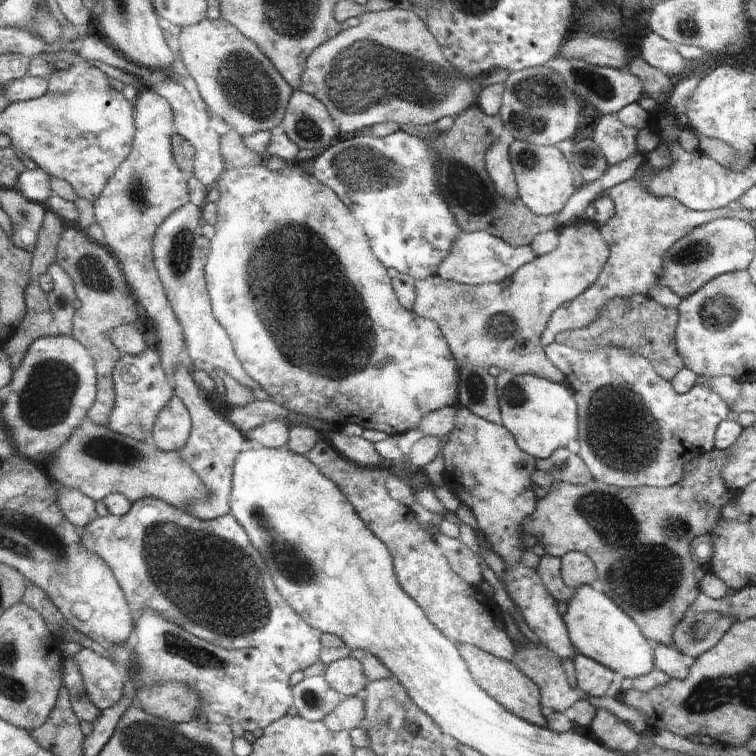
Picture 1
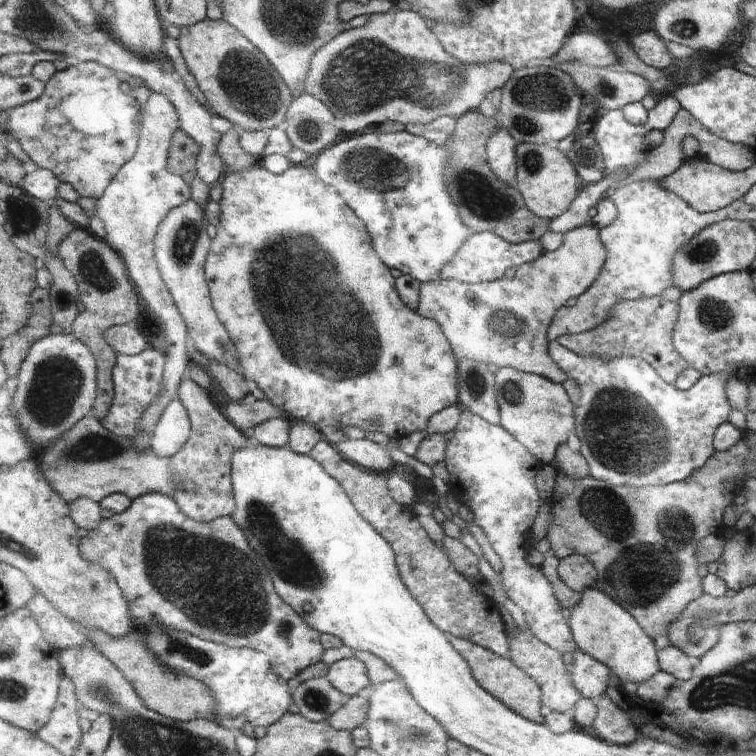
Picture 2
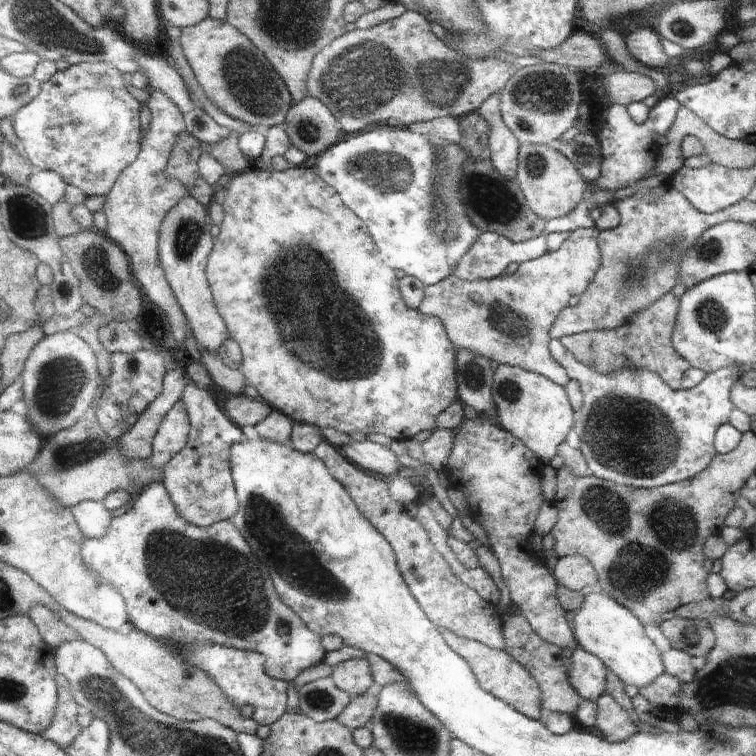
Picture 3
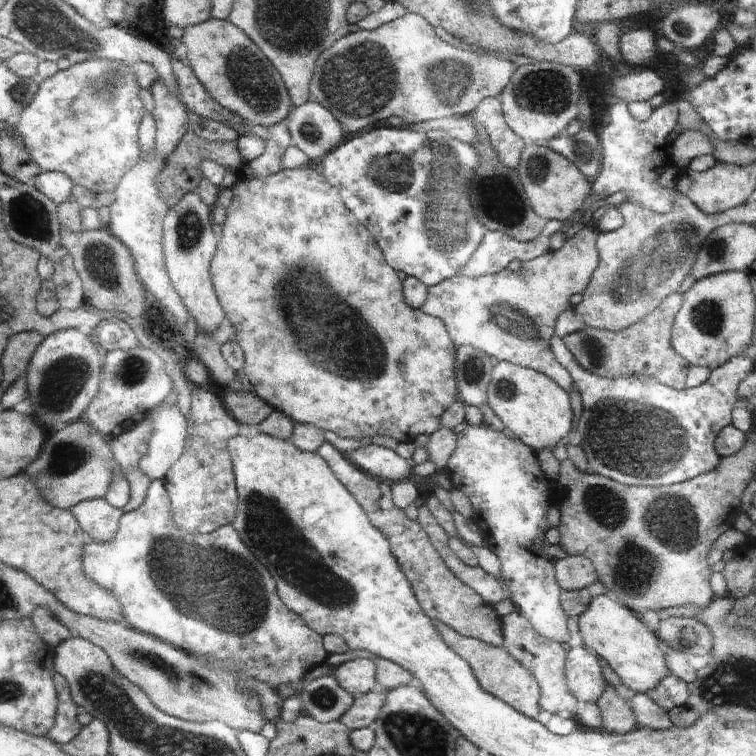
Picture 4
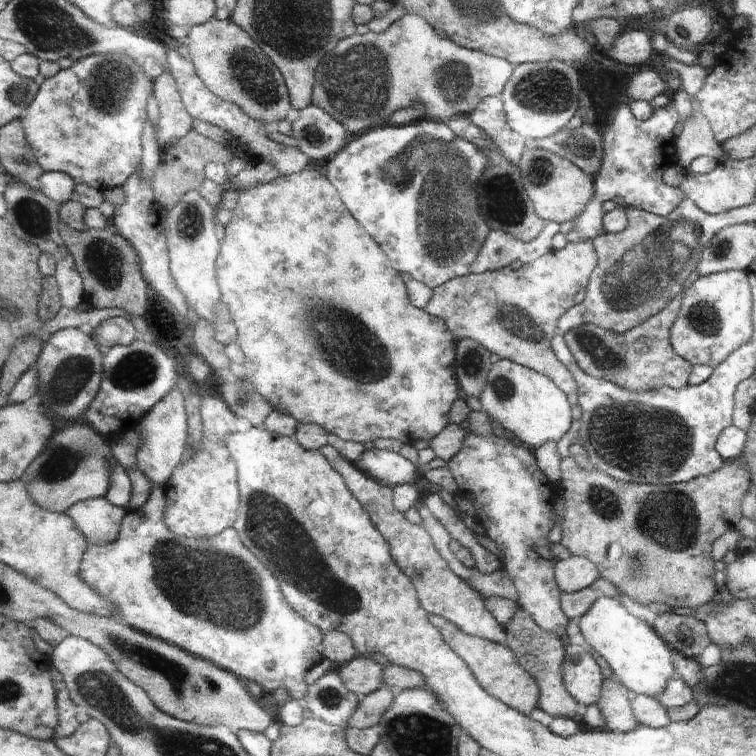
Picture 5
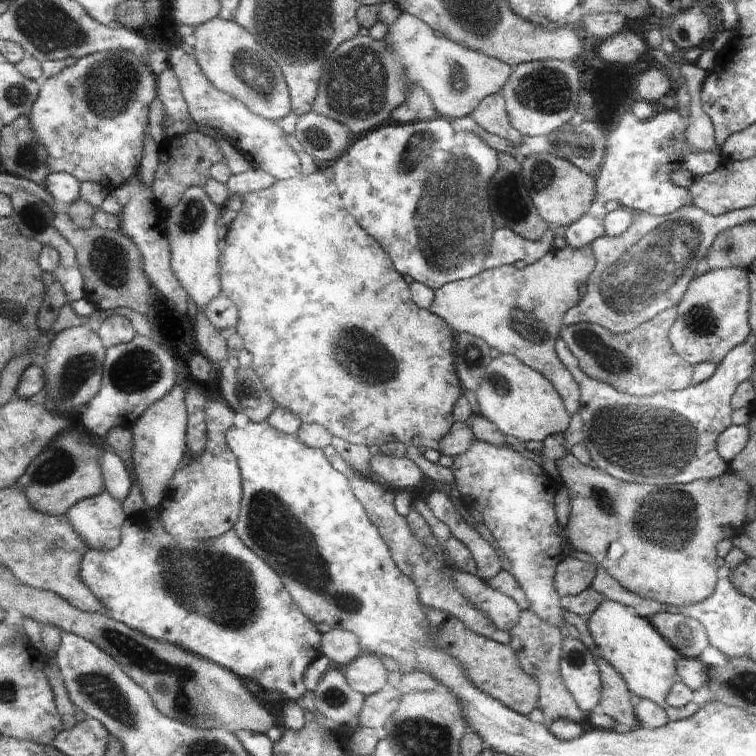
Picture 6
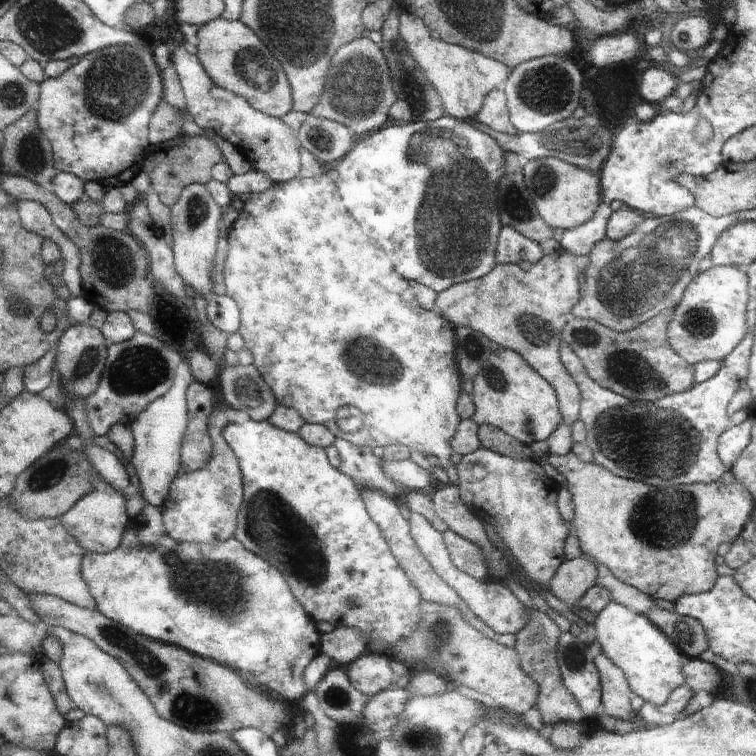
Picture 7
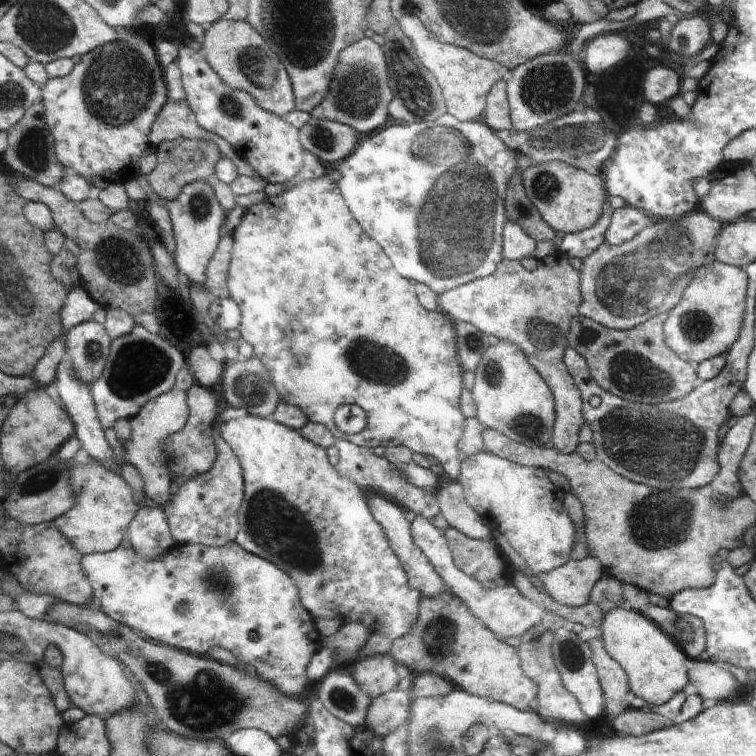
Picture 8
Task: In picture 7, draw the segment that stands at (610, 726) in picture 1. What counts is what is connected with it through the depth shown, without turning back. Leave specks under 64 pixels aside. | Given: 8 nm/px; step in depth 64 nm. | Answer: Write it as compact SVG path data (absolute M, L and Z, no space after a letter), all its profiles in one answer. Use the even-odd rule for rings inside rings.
M598 649L596 666L600 670L600 679L603 680L603 704L602 713L618 720L632 720L635 713L631 708L633 693L628 682L622 674L622 670L606 658Z

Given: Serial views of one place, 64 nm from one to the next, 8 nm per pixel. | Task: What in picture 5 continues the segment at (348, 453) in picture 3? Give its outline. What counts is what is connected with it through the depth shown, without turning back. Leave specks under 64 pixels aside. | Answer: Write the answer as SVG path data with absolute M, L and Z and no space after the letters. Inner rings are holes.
M375 447L365 449L356 466L373 478L378 478L380 482L392 485L413 484L416 472L419 470L400 454Z

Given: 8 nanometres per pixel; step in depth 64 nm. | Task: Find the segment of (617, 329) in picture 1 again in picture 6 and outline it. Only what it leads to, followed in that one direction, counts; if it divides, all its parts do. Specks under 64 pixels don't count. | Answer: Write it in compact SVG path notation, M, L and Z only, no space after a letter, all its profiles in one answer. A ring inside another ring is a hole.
M677 306L668 307L660 318L652 318L626 334L613 334L594 323L572 324L564 330L564 342L579 360L580 370L595 380L606 382L620 392L653 396L666 390L688 389L694 384L694 366L685 362L670 345L668 334L676 321Z

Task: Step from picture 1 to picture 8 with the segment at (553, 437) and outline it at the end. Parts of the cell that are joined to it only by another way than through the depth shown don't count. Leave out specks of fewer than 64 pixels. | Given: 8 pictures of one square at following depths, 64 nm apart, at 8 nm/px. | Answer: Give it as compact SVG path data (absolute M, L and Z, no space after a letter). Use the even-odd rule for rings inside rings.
M500 340L484 351L477 367L471 393L477 404L477 416L488 429L500 431L509 439L531 447L544 447L554 434L555 397L543 375L529 364L521 348Z

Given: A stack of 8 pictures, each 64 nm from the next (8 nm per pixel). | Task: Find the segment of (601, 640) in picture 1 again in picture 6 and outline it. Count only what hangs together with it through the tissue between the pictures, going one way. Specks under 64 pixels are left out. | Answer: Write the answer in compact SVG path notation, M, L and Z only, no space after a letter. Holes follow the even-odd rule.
M604 601L586 619L586 624L600 656L624 678L632 696L648 698L666 709L670 688L679 680L676 674L676 650L644 618L628 612L620 602Z

